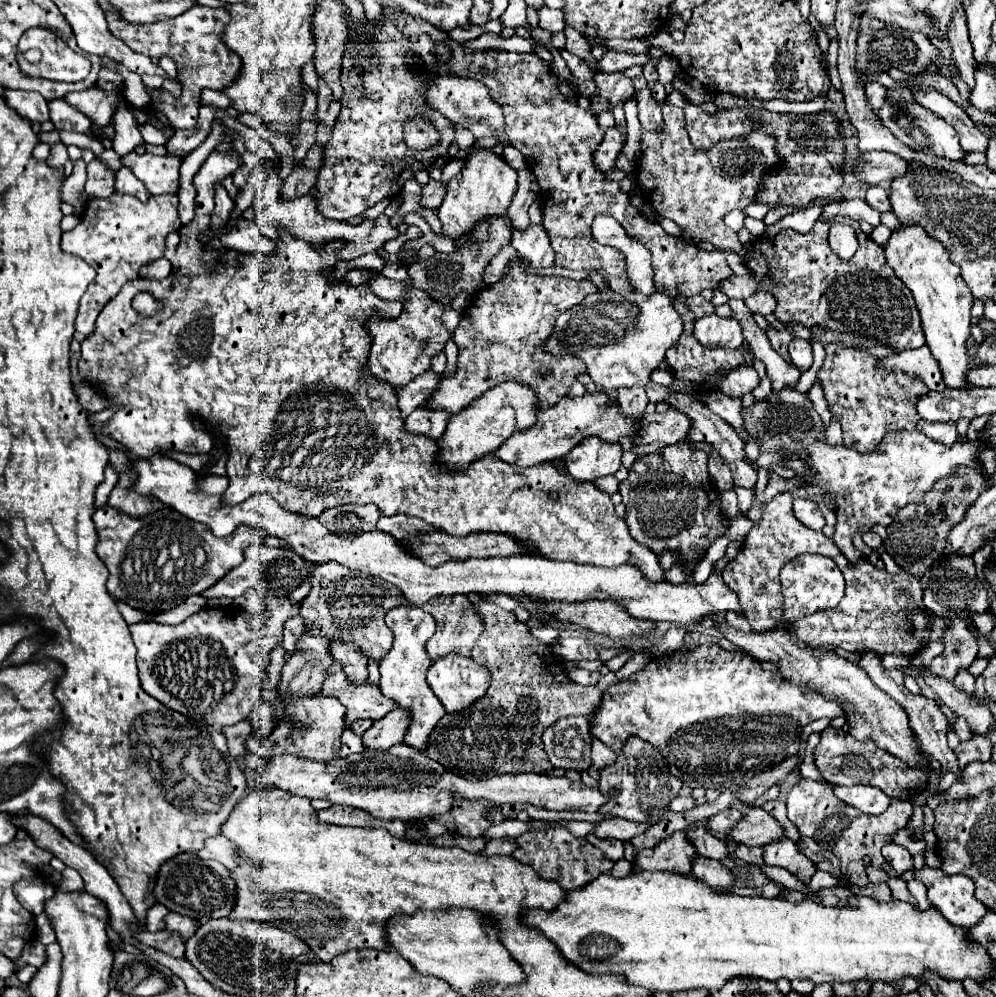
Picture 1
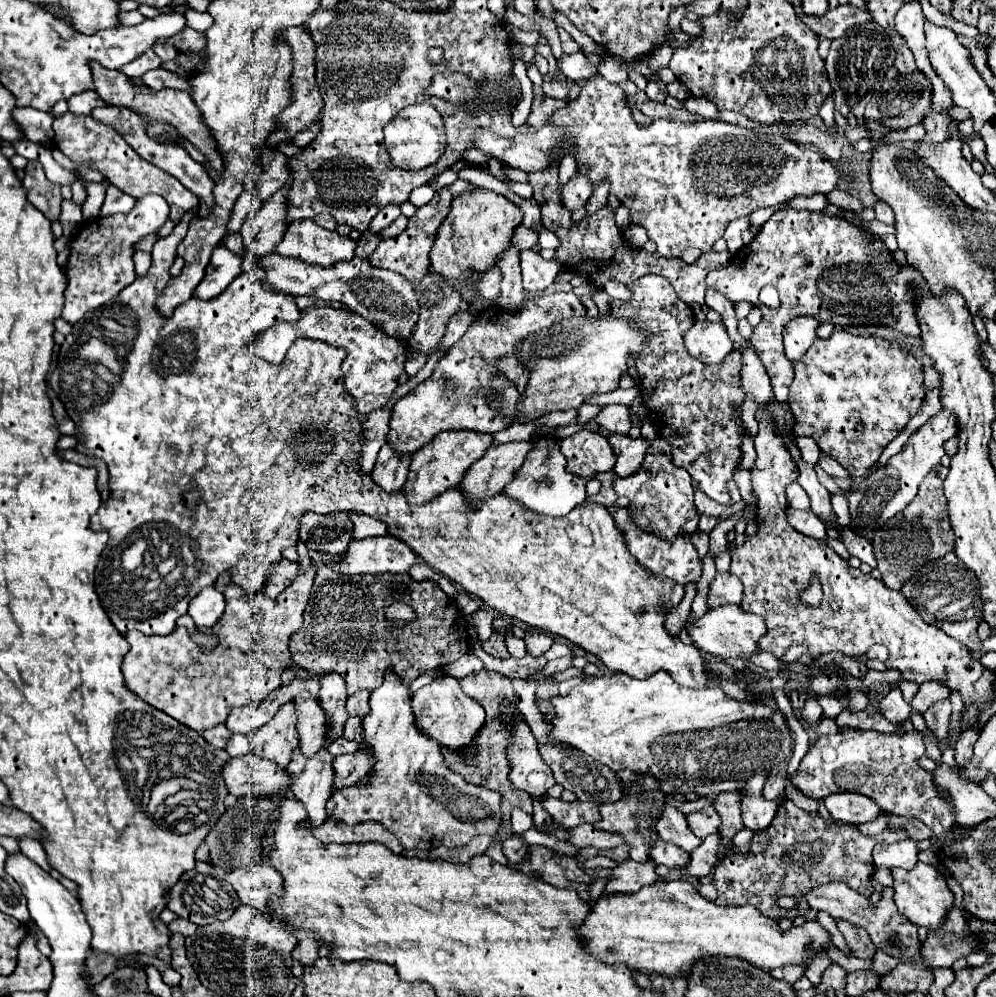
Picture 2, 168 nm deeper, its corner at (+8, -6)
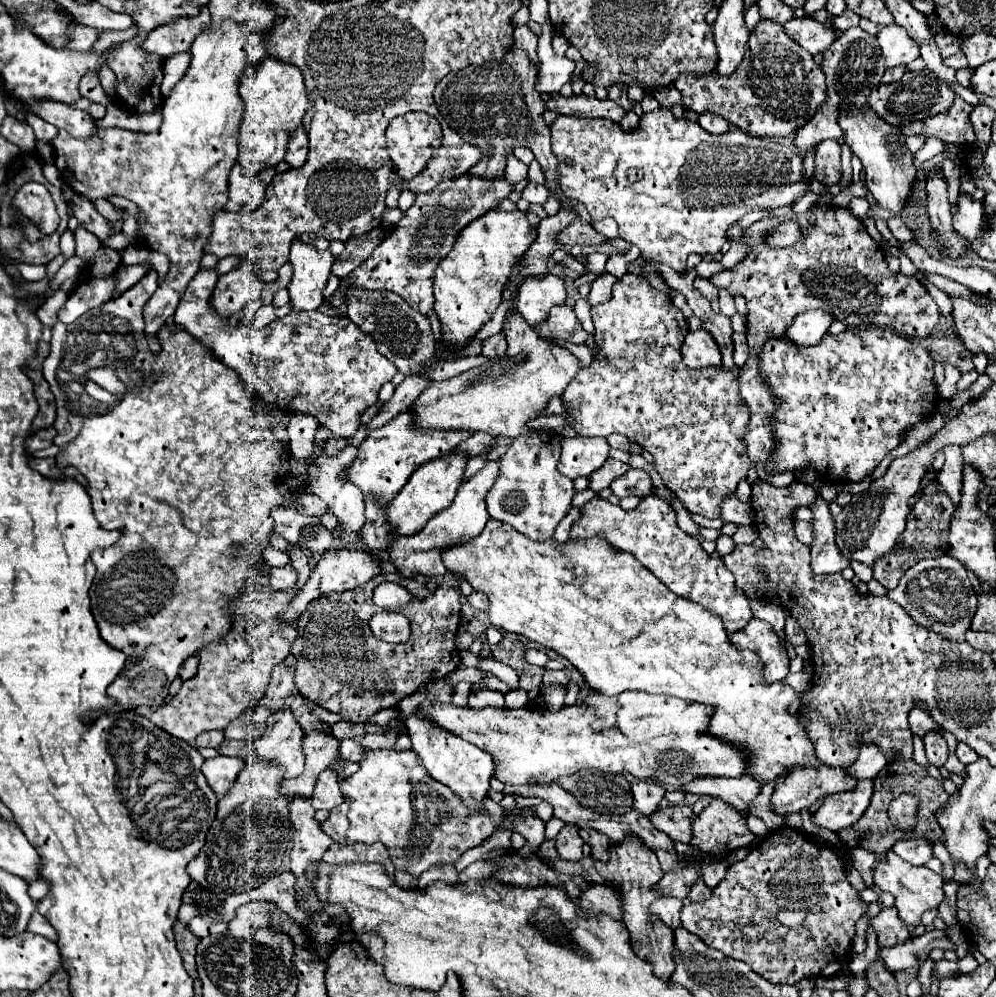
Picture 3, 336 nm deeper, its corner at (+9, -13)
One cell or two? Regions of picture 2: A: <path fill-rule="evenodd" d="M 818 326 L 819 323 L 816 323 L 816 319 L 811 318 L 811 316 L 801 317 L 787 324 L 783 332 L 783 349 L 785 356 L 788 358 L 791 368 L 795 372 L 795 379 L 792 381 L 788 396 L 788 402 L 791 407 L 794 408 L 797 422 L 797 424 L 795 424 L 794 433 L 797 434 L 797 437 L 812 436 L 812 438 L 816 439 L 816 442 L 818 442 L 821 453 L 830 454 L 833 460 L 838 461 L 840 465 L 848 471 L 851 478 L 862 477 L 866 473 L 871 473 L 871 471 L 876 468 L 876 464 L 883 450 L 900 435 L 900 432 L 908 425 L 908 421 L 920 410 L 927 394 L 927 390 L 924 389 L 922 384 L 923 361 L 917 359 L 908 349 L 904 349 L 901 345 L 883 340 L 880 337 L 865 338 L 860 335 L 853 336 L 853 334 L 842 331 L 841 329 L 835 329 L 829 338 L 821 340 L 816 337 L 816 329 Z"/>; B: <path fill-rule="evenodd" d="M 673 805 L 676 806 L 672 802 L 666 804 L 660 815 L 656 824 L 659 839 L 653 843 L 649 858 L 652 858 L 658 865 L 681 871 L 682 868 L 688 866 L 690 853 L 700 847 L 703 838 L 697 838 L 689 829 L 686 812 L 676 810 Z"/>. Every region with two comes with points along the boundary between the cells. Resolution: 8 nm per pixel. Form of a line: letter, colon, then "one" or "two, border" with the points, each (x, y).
A: two, border (816, 337), (803, 356), (791, 365)
B: two, border (659, 839), (670, 841), (689, 853)

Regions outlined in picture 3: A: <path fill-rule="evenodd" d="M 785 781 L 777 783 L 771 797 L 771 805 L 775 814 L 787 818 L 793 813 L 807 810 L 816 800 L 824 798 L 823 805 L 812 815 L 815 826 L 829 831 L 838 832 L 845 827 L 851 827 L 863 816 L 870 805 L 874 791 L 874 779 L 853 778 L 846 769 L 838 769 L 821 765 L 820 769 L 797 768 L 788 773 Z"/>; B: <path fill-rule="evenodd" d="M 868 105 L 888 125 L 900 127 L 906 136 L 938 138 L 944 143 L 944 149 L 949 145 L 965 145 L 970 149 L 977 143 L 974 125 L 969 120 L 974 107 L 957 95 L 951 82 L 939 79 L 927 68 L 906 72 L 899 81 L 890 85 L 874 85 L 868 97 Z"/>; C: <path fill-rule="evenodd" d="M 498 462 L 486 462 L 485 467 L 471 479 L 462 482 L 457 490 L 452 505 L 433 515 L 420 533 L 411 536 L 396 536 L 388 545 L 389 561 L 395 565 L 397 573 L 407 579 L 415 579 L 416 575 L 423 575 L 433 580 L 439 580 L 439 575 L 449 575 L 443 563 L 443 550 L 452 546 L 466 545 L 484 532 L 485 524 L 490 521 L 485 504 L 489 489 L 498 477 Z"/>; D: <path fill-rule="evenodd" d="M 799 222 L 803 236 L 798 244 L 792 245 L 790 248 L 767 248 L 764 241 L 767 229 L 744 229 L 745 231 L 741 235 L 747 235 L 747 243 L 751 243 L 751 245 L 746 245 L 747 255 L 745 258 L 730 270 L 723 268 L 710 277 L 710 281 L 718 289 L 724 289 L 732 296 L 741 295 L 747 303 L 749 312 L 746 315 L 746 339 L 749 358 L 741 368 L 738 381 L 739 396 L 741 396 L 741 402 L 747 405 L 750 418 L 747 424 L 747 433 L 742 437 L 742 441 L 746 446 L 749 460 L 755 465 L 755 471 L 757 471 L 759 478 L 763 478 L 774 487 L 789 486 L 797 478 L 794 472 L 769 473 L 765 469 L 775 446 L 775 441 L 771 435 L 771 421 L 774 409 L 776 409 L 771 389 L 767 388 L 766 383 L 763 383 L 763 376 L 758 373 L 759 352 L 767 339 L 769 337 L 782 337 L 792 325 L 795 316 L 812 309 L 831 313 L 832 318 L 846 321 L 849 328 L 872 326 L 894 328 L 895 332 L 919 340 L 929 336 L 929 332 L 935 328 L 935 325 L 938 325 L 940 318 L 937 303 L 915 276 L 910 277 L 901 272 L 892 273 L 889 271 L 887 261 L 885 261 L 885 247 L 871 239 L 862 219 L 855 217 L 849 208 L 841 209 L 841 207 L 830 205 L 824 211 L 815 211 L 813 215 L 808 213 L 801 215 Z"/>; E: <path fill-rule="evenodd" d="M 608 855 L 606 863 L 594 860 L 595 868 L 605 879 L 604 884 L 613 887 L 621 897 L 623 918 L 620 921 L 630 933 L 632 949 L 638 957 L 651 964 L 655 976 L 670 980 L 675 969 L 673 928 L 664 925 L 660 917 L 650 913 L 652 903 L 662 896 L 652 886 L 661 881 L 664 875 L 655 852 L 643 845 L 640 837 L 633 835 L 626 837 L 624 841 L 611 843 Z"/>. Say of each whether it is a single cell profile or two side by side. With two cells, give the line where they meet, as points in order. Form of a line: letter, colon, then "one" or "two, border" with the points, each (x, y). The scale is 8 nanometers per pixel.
A: two, border (858, 780), (851, 790), (834, 792), (824, 798)
B: two, border (958, 96), (954, 99), (953, 104), (943, 111), (921, 120), (902, 123), (899, 126)
C: one
D: one
E: one

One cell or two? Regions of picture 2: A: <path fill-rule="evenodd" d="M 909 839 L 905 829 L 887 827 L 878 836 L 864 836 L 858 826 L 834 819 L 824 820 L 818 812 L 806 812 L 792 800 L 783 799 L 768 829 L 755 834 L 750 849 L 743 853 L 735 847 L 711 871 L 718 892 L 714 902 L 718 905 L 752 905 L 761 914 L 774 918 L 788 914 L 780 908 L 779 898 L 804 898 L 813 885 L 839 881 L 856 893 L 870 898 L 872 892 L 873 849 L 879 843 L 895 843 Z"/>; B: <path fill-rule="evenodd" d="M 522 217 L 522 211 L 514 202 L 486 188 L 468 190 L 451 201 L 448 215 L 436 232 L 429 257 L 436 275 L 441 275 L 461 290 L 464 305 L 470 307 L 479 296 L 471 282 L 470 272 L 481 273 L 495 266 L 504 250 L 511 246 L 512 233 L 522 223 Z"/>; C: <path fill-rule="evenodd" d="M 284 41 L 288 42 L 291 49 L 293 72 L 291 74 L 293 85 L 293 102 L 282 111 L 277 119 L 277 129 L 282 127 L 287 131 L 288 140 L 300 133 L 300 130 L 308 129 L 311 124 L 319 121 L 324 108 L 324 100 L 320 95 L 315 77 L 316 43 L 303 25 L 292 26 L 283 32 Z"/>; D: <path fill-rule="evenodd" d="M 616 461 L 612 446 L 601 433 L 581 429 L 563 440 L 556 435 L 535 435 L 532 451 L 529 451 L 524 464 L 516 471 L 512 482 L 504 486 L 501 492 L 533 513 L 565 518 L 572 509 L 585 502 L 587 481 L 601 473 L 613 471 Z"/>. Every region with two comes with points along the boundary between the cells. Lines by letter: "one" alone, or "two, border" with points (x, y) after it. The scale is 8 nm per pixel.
A: one
B: one
C: one
D: two, border (561, 440), (560, 450), (566, 461), (565, 467), (571, 473), (583, 477), (586, 481)

